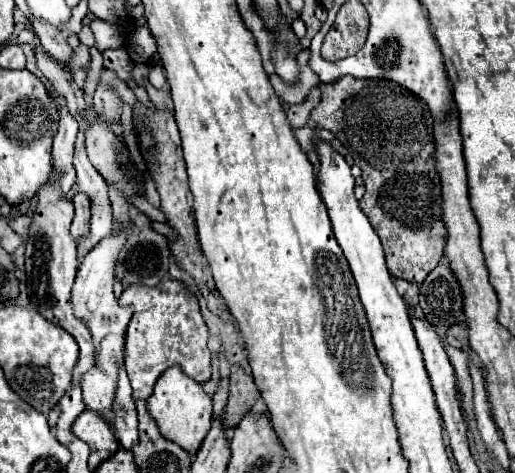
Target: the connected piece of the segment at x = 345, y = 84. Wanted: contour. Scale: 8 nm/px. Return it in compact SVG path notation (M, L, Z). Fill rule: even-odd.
M342 76L336 82L318 84L322 92L320 102L310 112L310 120L316 128L330 130L352 154L354 162L362 168L366 194L360 200L362 212L368 216L372 228L382 240L386 252L386 264L394 278L420 284L428 272L432 272L444 256L444 244L448 230L442 220L442 184L436 172L434 160L434 120L426 104L412 96L412 92L390 84L388 80L358 80Z

